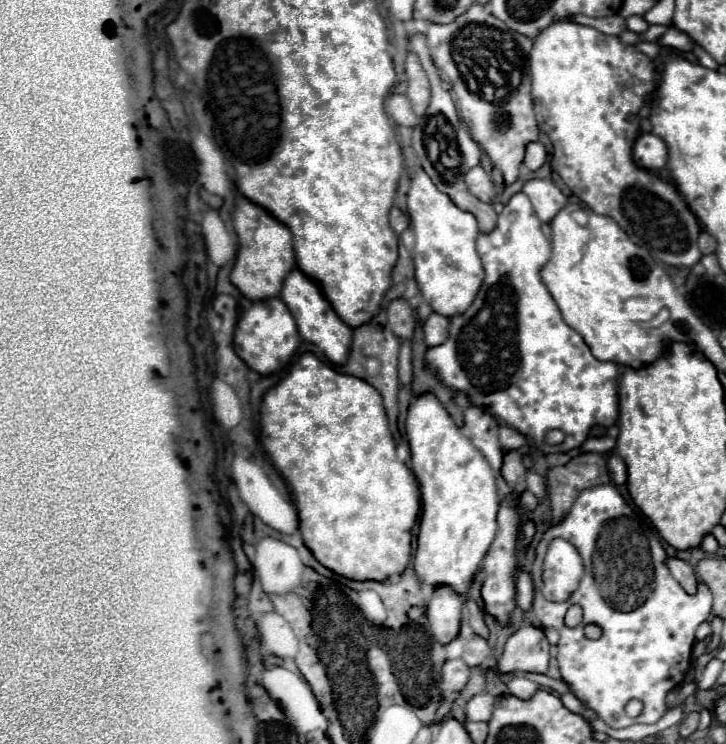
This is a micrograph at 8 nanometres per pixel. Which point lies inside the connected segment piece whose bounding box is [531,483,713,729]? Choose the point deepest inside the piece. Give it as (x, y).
(648, 621)

